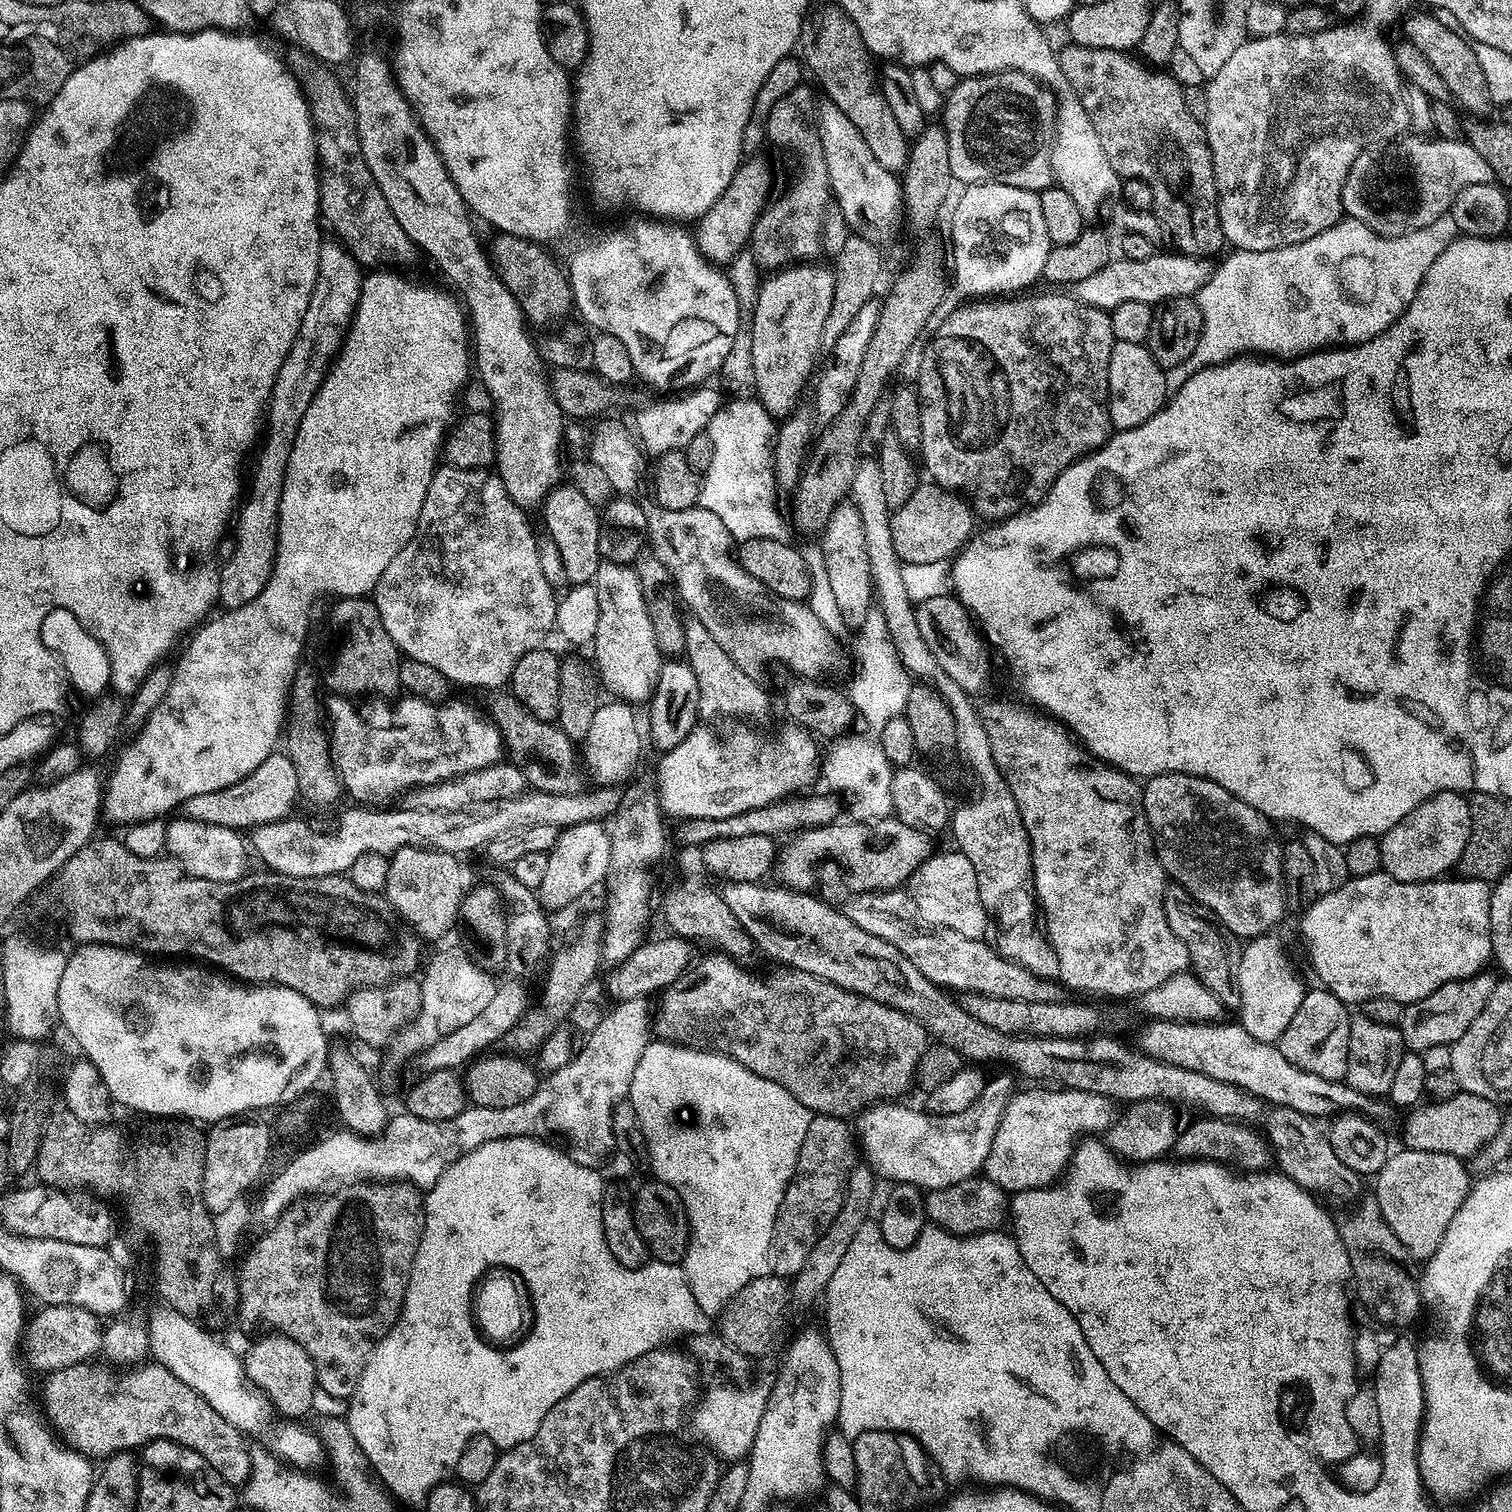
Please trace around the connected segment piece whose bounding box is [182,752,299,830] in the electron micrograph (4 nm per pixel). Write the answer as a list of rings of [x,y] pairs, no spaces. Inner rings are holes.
[[[275,752],[246,778],[222,790],[195,795],[184,803],[182,810],[185,817],[192,820],[237,830],[250,830],[264,823],[288,818],[293,813],[294,802],[297,803],[298,799],[296,768],[287,753]]]

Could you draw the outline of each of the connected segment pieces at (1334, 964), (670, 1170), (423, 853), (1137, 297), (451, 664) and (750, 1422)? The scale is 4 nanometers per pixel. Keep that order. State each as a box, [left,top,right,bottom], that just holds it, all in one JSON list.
[[1300,870,1493,1006],[630,1038,813,1204],[383,847,466,941],[1068,252,1208,312],[374,466,558,690],[694,1386,769,1462]]

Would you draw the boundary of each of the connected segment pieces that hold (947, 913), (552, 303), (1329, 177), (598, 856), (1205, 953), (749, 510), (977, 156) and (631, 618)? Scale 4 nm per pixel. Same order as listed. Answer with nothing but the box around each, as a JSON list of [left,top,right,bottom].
[[910,850,990,940],[490,234,573,328],[1204,22,1410,252],[538,820,612,909],[1164,882,1240,1009],[698,399,790,541],[942,72,1058,194],[594,562,662,702]]

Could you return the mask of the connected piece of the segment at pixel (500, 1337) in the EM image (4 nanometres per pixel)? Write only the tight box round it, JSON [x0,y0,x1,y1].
[466,1264,538,1354]

